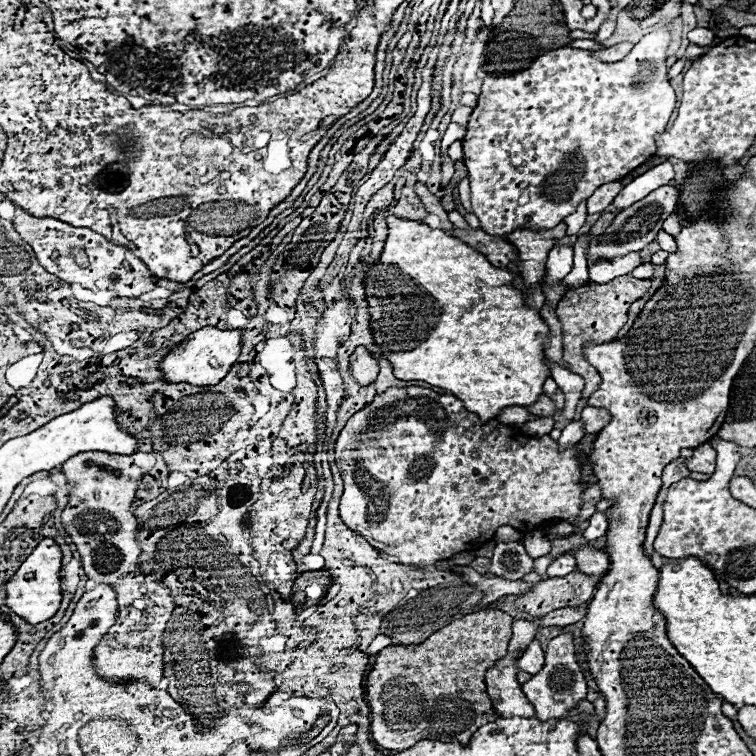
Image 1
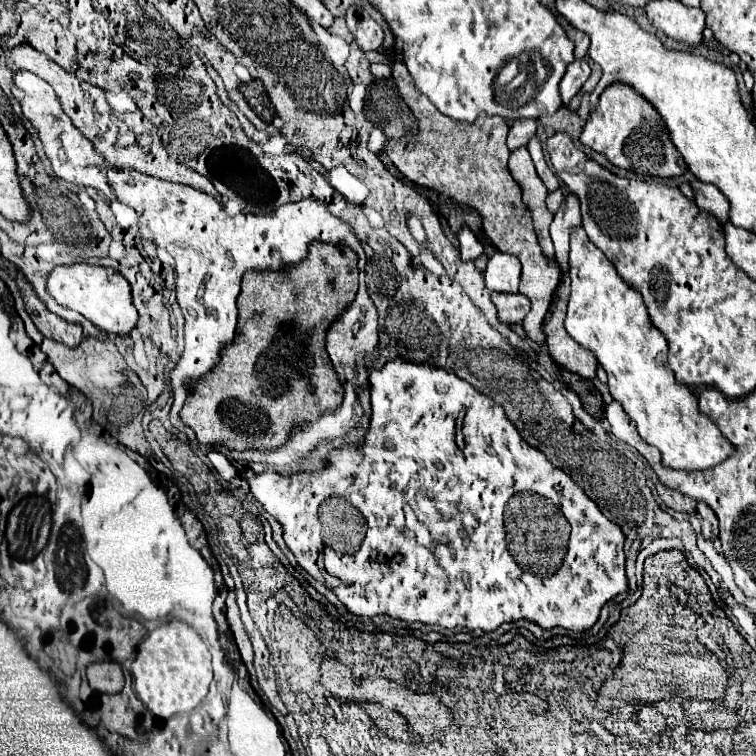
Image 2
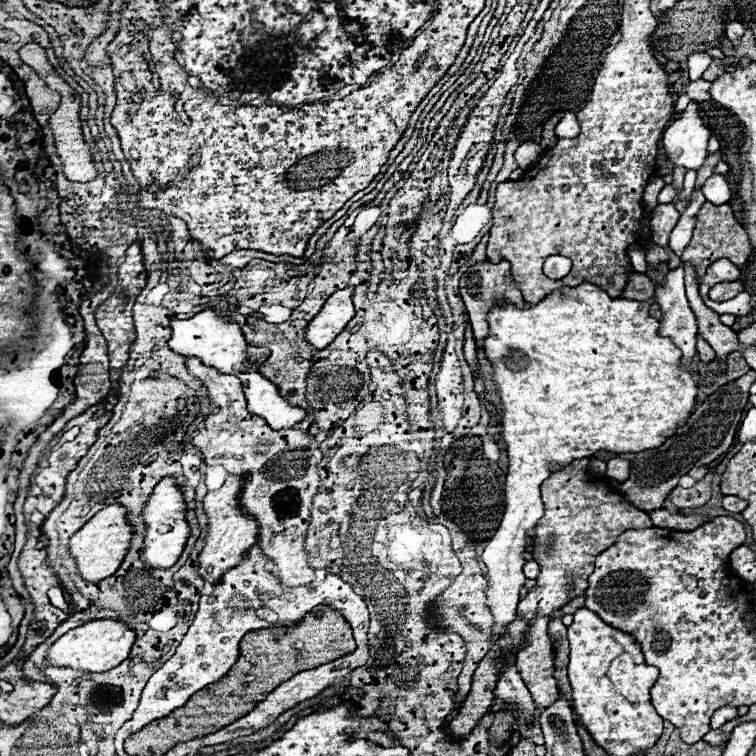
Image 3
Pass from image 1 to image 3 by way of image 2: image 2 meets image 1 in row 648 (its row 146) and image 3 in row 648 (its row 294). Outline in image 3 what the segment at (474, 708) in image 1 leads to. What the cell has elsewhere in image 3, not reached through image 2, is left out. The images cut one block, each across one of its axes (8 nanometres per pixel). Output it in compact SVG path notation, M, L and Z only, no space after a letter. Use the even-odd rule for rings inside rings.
M536 618L530 624L528 644L516 656L516 668L528 686L538 708L548 708L558 700L558 686L554 680L552 642L548 638L550 618Z

